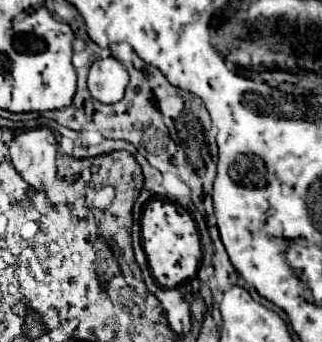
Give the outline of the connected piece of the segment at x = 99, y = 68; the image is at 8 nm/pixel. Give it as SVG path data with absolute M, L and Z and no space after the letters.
M114 57L98 59L90 67L88 89L100 103L118 103L128 85L128 71Z

